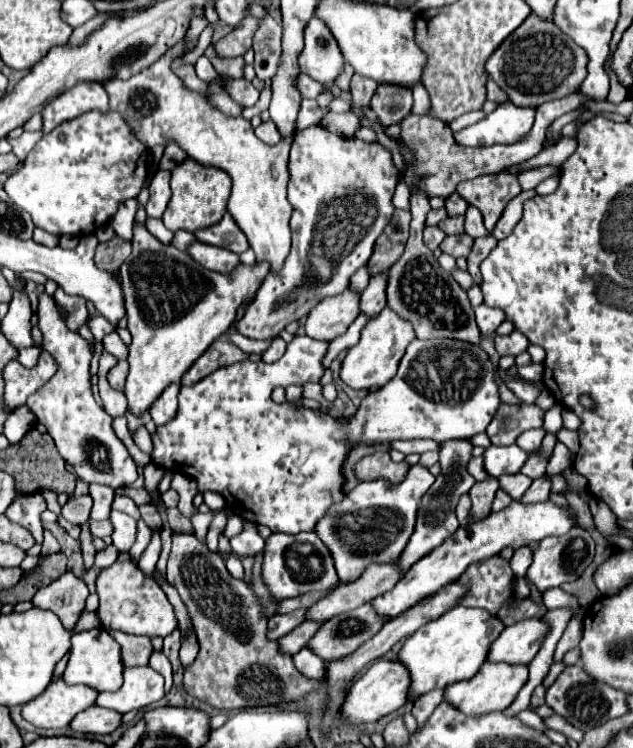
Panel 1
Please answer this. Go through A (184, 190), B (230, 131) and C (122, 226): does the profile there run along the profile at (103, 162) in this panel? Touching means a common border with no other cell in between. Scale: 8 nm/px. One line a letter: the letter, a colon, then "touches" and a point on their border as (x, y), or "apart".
A: apart
B: touches (130, 128)
C: touches (118, 207)

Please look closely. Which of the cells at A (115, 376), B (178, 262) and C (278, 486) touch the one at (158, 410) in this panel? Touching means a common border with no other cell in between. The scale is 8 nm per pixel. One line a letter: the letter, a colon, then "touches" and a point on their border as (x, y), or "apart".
A: apart
B: touches (162, 392)
C: touches (177, 411)

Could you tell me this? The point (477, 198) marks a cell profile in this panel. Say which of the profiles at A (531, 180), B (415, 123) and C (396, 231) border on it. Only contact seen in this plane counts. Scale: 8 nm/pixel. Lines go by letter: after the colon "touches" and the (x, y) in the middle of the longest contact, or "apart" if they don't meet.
A: touches (519, 183)
B: touches (478, 176)
C: apart

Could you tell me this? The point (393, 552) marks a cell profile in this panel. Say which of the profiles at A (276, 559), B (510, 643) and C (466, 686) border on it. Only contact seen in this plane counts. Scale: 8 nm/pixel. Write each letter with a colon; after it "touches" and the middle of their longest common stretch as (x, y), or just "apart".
A: touches (330, 555)
B: apart
C: apart

